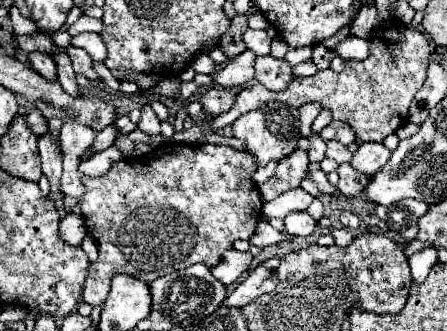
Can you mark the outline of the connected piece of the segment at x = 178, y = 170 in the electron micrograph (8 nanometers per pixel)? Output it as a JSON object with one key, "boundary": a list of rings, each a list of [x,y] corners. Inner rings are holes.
{"boundary":[[[170,142],[170,144],[162,144],[158,146],[154,152],[150,154],[144,154],[144,156],[138,156],[138,158],[124,158],[116,164],[112,164],[112,168],[102,174],[102,176],[86,176],[82,174],[82,184],[86,186],[86,192],[84,196],[80,198],[78,206],[82,208],[82,218],[86,222],[86,228],[88,228],[88,234],[96,240],[98,244],[98,260],[94,264],[90,264],[90,274],[84,282],[84,290],[82,290],[82,298],[84,302],[88,302],[90,306],[100,306],[106,296],[108,296],[108,290],[110,290],[110,278],[114,274],[120,274],[120,272],[128,272],[130,276],[136,276],[138,280],[150,284],[152,280],[160,278],[160,276],[166,276],[170,274],[172,270],[182,270],[186,266],[192,266],[196,262],[202,262],[206,264],[208,268],[216,266],[220,262],[220,256],[224,250],[232,248],[232,244],[236,240],[248,240],[254,230],[256,230],[256,224],[262,220],[262,198],[260,198],[260,192],[256,188],[256,184],[252,182],[252,174],[256,170],[256,164],[254,164],[254,158],[246,152],[238,152],[234,150],[232,146],[224,146],[224,144],[176,144],[176,142]]]}

